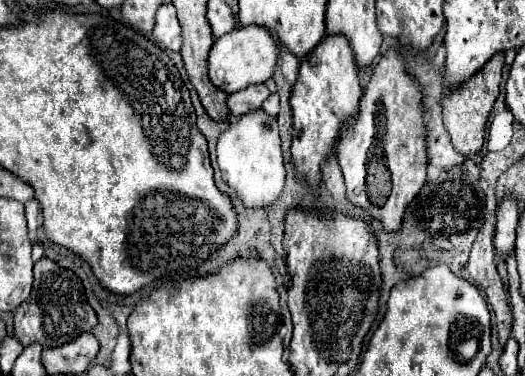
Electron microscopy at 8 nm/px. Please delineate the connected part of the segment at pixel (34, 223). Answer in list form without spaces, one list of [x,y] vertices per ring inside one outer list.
[[[32,199],[30,203],[24,205],[26,207],[26,219],[28,219],[28,231],[30,231],[30,239],[36,239],[36,229],[38,229],[38,215],[40,215],[40,207],[38,201]]]

